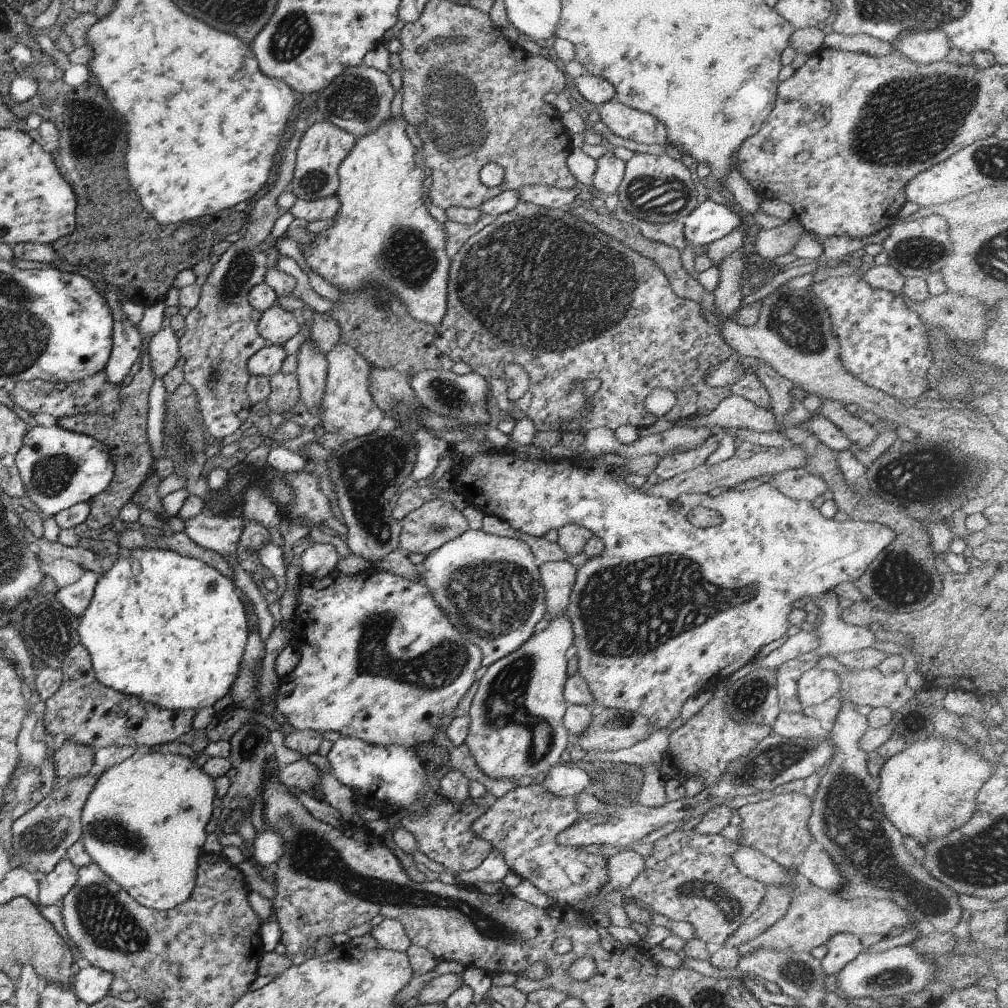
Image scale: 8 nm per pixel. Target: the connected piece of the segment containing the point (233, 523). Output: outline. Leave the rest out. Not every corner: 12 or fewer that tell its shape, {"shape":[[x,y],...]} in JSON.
{"shape":[[201,513],[182,530],[198,546],[238,560],[242,516]]}

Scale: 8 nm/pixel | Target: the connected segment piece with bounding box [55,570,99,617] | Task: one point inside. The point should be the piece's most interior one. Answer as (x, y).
(77, 597)

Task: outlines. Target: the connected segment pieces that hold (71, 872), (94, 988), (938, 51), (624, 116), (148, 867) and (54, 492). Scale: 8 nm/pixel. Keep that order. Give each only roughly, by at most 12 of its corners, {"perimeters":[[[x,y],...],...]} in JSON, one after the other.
{"perimeters":[[[62,859],[39,877],[39,903],[59,904],[79,868]],[[90,966],[75,974],[72,991],[91,1005],[110,995],[111,972]],[[902,29],[894,46],[910,60],[944,60],[951,46],[942,29]],[[610,101],[598,108],[612,134],[668,145],[653,114]],[[187,757],[106,769],[81,814],[104,874],[182,904],[218,803]],[[37,424],[15,455],[47,517],[110,488],[109,446]]]}

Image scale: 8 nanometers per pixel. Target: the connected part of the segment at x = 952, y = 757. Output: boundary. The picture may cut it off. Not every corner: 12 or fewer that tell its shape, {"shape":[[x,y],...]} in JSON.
{"shape":[[963,740],[908,746],[875,776],[888,820],[920,842],[976,812],[995,764]]}

